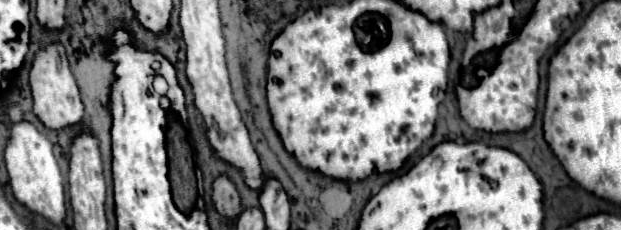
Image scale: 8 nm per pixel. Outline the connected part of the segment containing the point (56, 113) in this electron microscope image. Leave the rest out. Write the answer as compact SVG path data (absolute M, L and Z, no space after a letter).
M52 42L52 44L42 46L36 52L36 58L30 70L30 88L32 88L32 98L34 98L34 112L48 128L64 128L64 126L78 124L82 120L84 106L80 102L76 80L70 72L64 44Z

